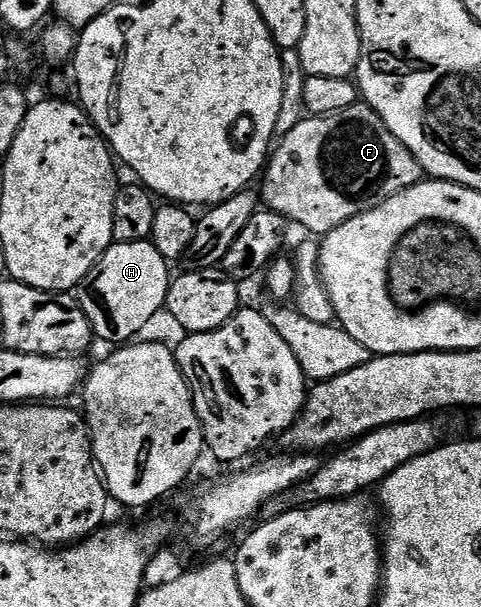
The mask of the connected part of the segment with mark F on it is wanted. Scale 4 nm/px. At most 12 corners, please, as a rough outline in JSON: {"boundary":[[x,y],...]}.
{"boundary":[[358,102],[263,169],[266,209],[323,238],[422,179]]}

